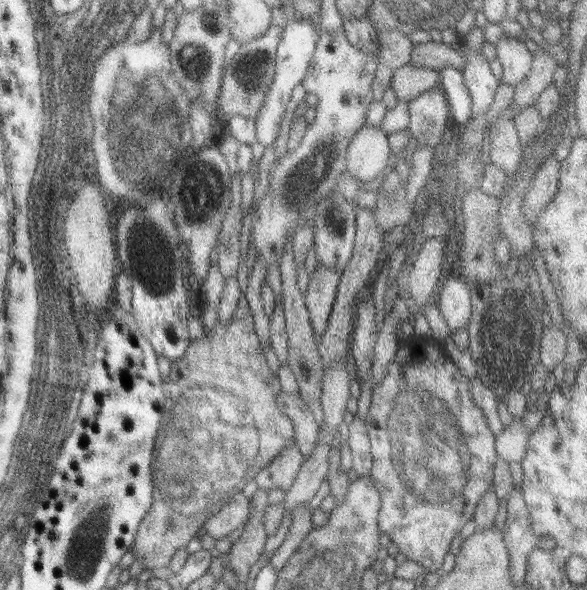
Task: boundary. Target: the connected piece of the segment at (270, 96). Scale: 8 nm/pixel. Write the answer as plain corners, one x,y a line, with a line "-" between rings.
290,19
280,32
280,40
275,50
274,75
272,83
268,86
266,97
262,100
262,106
258,109
255,123
255,142
262,147
270,147
275,143
278,136
279,124
286,109
286,103
290,97
290,91
294,86
301,83
306,70
309,68
311,57
315,51
318,39
318,31
310,26
309,20

